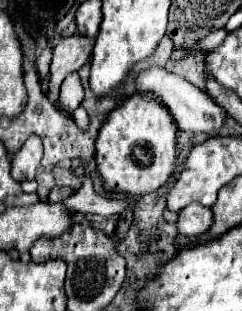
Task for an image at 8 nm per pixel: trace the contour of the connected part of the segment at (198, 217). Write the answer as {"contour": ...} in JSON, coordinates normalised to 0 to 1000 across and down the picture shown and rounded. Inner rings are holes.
{"contour":[[[793,653],[777,666],[760,666],[736,685],[736,749],[760,762],[810,762],[826,749],[843,749],[860,730],[876,723],[876,672],[826,659],[826,653]]]}

